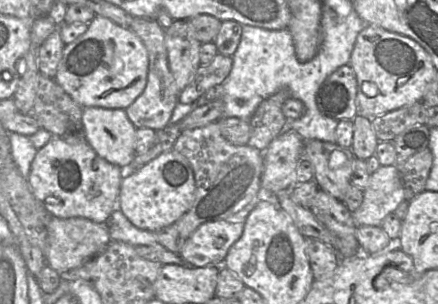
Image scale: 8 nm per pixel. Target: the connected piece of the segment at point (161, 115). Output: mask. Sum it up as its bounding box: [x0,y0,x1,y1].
[125,17,180,130]

